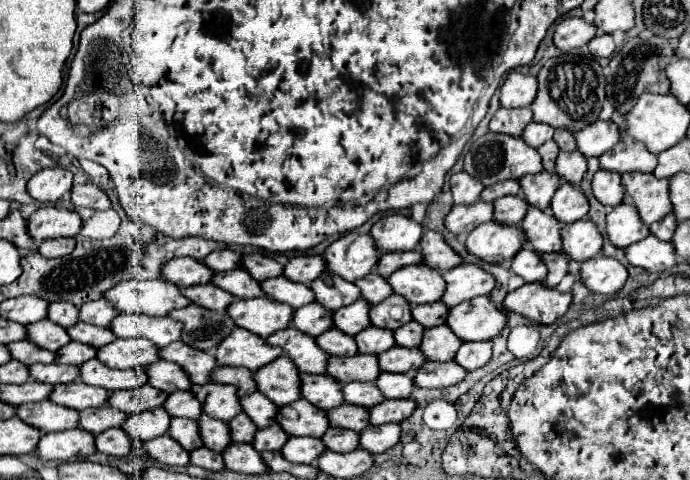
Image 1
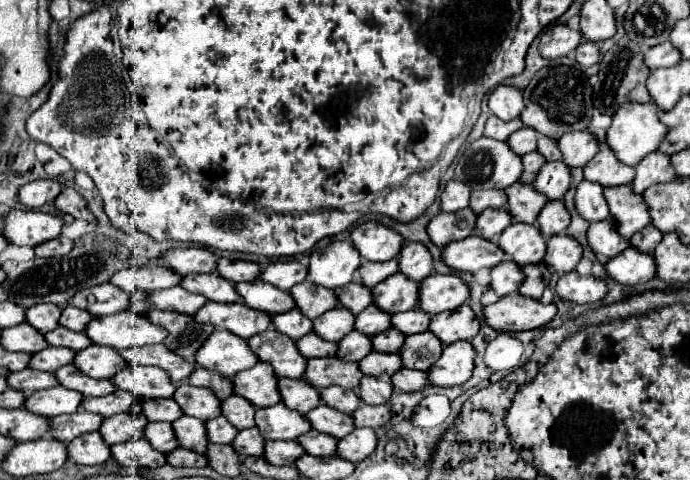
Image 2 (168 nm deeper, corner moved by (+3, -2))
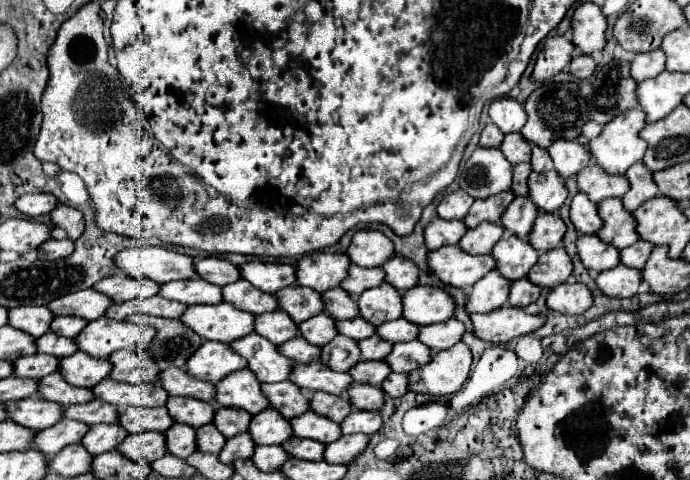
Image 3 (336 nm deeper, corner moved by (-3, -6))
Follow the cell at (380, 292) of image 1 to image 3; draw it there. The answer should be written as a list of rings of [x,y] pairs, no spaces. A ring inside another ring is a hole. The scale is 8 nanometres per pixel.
[[[333,288],[321,294],[327,312],[335,318],[335,320],[353,320],[355,316],[359,316],[359,308],[355,308],[355,300],[343,292],[343,288]]]

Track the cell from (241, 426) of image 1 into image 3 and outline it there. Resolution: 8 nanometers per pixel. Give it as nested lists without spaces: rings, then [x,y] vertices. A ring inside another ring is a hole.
[[[205,424],[205,426],[197,428],[197,448],[201,452],[219,454],[219,448],[223,448],[225,442],[227,442],[227,438],[215,428],[215,424]]]

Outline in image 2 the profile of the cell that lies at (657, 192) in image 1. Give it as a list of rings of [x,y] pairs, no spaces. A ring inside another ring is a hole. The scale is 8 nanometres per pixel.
[[[629,186],[605,188],[603,196],[617,224],[617,232],[623,238],[631,238],[635,232],[643,230],[649,224],[649,212],[645,212],[645,202],[641,200],[641,196],[633,196],[633,192],[629,192]]]

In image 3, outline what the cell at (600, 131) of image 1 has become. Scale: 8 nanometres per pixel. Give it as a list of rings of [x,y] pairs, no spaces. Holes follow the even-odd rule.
[[[555,140],[555,144],[551,144],[551,148],[547,150],[555,162],[555,170],[563,178],[571,174],[579,174],[591,162],[591,152],[587,152],[587,148],[579,142]]]

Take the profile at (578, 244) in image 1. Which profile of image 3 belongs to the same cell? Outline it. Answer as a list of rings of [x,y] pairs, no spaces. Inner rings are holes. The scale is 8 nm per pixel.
[[[553,248],[539,256],[537,264],[531,268],[527,278],[541,288],[555,288],[557,284],[567,282],[573,274],[573,262],[565,248]]]

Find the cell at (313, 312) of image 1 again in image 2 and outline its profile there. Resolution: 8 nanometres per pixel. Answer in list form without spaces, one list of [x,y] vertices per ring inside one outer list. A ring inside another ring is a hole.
[[[295,308],[289,310],[289,312],[283,312],[283,314],[275,314],[271,318],[271,324],[277,332],[289,336],[291,340],[299,340],[301,336],[309,334],[311,332],[311,320],[301,316],[301,312],[297,312]]]

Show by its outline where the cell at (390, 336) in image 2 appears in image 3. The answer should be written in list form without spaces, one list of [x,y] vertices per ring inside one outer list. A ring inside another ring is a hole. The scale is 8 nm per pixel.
[[[371,336],[359,342],[361,346],[361,360],[385,360],[393,348],[387,340],[379,340],[379,336]]]

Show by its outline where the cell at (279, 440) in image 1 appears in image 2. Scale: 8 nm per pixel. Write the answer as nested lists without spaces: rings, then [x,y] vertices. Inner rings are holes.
[[[257,428],[239,430],[237,436],[235,436],[235,440],[231,442],[233,450],[241,458],[245,458],[245,456],[261,456],[263,444],[265,444],[265,440],[261,440],[261,434],[257,434]]]

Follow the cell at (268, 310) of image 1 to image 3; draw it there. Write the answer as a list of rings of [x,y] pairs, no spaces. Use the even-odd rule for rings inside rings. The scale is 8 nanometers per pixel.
[[[227,302],[189,306],[187,312],[179,320],[183,324],[187,324],[189,328],[193,328],[195,332],[199,332],[199,336],[203,336],[203,338],[219,340],[219,342],[227,342],[227,344],[231,344],[231,340],[239,340],[239,338],[243,338],[243,336],[247,336],[247,334],[251,334],[255,330],[255,316],[249,314],[249,312],[237,310]]]

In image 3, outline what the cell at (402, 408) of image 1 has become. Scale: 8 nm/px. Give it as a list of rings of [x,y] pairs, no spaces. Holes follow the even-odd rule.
[[[353,410],[341,424],[343,434],[363,432],[367,436],[379,432],[381,426],[383,426],[383,418],[379,416],[379,412],[363,412],[363,410]]]

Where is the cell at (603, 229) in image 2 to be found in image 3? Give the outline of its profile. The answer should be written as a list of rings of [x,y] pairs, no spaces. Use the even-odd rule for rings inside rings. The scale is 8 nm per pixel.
[[[581,234],[577,238],[577,252],[585,268],[593,268],[597,272],[615,268],[621,262],[619,250],[613,244],[603,244],[597,234]]]

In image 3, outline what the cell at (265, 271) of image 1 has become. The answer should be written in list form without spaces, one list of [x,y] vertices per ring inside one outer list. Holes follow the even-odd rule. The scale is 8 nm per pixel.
[[[201,258],[201,260],[197,260],[195,268],[201,278],[205,278],[217,286],[227,286],[231,282],[241,280],[239,268],[221,258]]]

